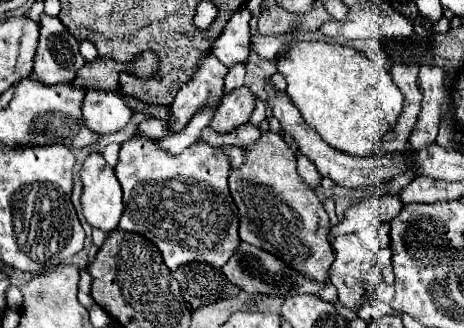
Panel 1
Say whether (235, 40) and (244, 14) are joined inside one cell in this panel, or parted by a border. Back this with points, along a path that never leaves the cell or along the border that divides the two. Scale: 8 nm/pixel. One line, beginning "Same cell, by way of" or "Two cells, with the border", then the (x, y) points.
Same cell, by way of (236, 40)

